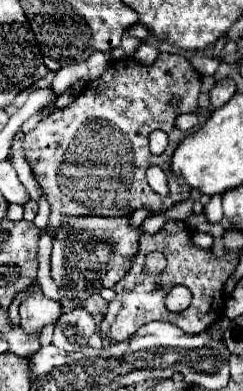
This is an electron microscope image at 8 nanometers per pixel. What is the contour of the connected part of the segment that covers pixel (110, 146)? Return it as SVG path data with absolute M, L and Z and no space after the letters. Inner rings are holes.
M161 53L153 65L143 65L135 59L121 59L113 61L107 71L87 83L87 87L81 91L81 95L73 101L73 105L53 111L49 117L39 121L39 125L25 135L23 139L23 155L27 163L31 163L31 171L41 185L41 189L47 195L47 201L51 205L51 217L49 225L55 231L69 215L101 215L101 217L121 217L127 213L133 213L139 207L151 207L157 213L167 211L171 205L189 199L189 185L179 183L171 171L171 157L177 145L195 129L191 131L179 131L175 127L175 117L179 113L193 113L197 111L197 97L201 91L201 77L193 69L193 65L183 57L175 53ZM173 95L181 97L179 107L169 107L169 99ZM161 129L169 137L169 145L163 155L151 155L149 151L149 133ZM151 165L159 165L167 177L169 177L169 189L171 193L167 197L157 195L145 181L145 171Z

